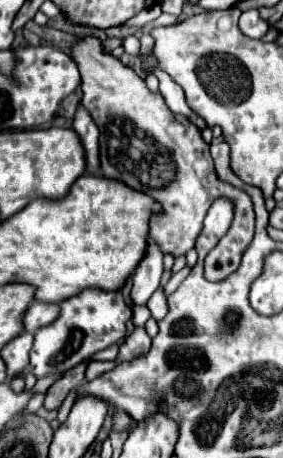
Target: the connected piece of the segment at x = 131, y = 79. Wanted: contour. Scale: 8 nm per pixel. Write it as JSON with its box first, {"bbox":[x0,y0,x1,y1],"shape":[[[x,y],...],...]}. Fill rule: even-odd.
{"bbox":[71,38,255,281],"shape":[[[97,38],[79,40],[79,44],[73,46],[71,52],[73,52],[75,64],[79,66],[81,80],[83,80],[83,84],[81,84],[81,90],[83,90],[81,104],[91,114],[91,118],[97,124],[99,134],[101,134],[99,136],[101,172],[103,172],[105,178],[119,180],[119,182],[123,182],[125,186],[129,186],[129,188],[133,188],[137,192],[145,192],[147,196],[151,196],[161,206],[161,212],[151,216],[149,230],[151,230],[151,236],[163,248],[163,252],[169,252],[175,258],[181,256],[181,254],[187,254],[195,246],[195,240],[197,240],[197,236],[199,236],[199,232],[203,228],[203,218],[205,218],[207,210],[211,208],[211,204],[217,198],[227,198],[231,202],[237,202],[235,216],[233,216],[233,222],[229,226],[229,232],[219,240],[204,262],[204,276],[207,280],[220,281],[226,278],[237,270],[244,250],[249,246],[249,242],[253,240],[255,214],[253,214],[251,198],[243,190],[233,188],[233,186],[223,184],[223,182],[217,180],[215,166],[213,166],[213,160],[209,156],[209,144],[203,142],[201,130],[195,124],[191,124],[185,116],[171,114],[171,110],[167,108],[163,96],[159,92],[151,92],[145,86],[145,82],[131,68],[121,64],[111,54],[105,54],[103,48],[101,48],[101,42]]]}

